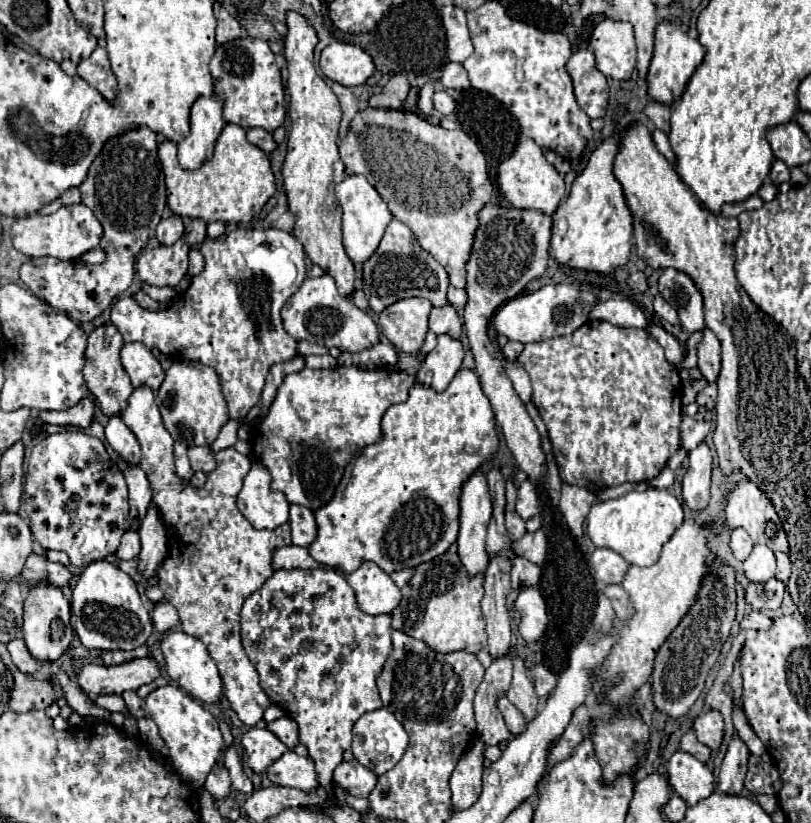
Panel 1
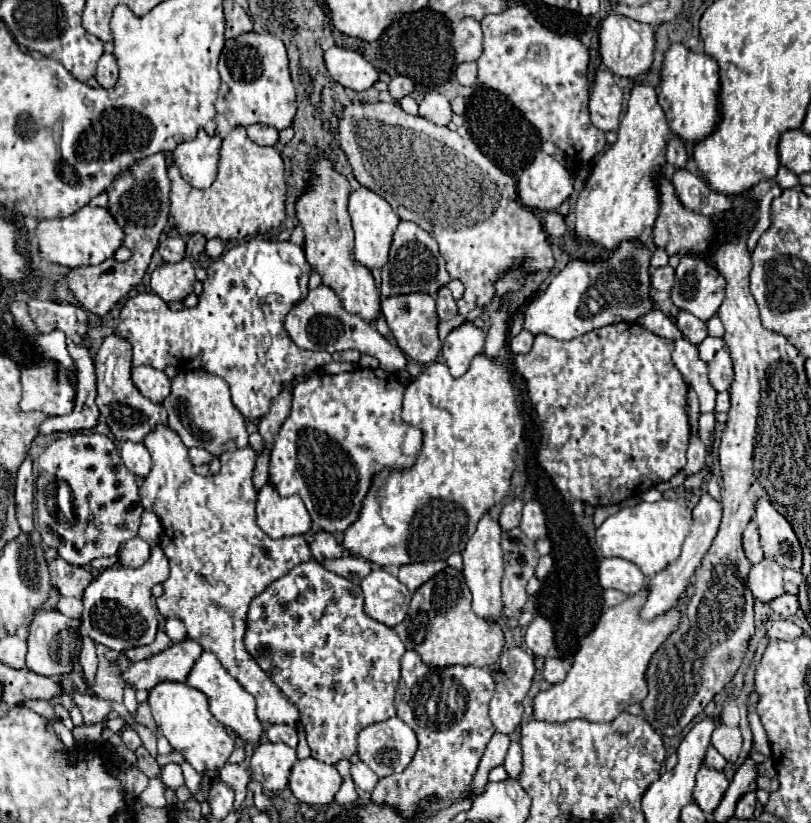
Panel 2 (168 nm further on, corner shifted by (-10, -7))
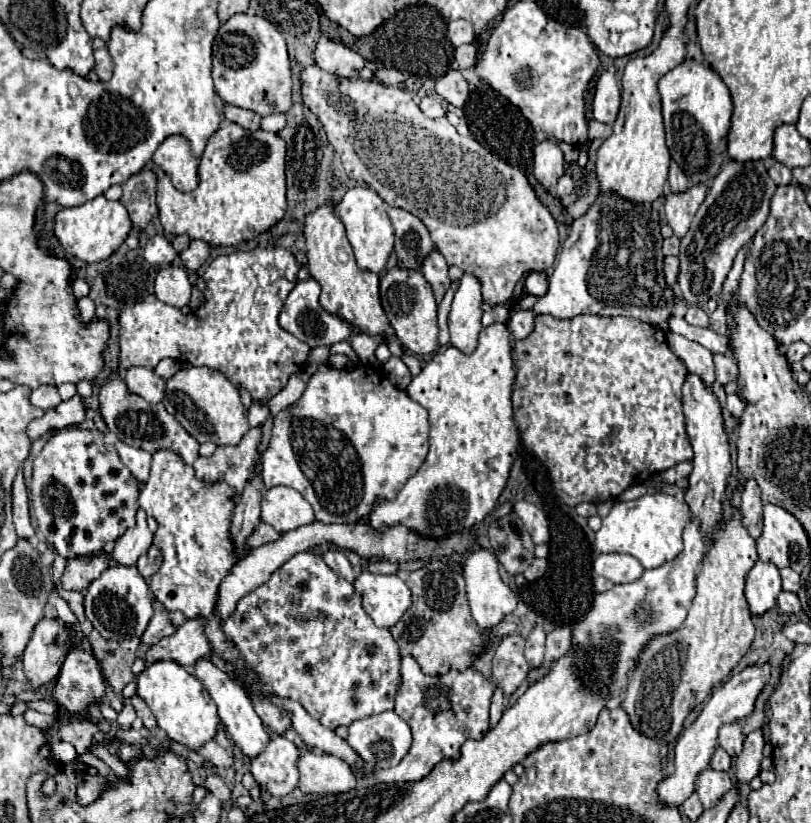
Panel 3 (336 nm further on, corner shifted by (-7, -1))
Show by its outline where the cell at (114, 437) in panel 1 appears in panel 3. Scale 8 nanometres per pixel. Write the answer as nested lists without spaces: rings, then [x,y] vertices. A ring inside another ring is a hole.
[[[117,442],[115,444],[119,456],[121,456],[121,462],[133,472],[133,476],[141,482],[145,482],[149,478],[149,464],[151,464],[151,454],[141,450],[141,448],[133,448],[125,442]]]

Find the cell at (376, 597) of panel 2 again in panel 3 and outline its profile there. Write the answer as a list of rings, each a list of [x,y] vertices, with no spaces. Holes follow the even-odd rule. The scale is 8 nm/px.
[[[361,572],[355,590],[361,592],[363,608],[377,626],[395,626],[411,606],[411,590],[397,574]]]

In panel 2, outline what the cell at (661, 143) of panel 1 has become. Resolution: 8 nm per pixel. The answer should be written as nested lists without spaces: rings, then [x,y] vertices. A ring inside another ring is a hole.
[[[676,170],[672,174],[672,184],[680,204],[696,214],[722,216],[732,208],[732,202],[726,196],[714,192],[704,180],[690,174],[688,170]]]

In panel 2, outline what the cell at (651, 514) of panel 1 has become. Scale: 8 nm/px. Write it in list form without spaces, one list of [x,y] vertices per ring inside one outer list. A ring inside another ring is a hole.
[[[662,498],[660,502],[640,502],[634,508],[622,508],[596,530],[596,542],[604,558],[624,558],[634,562],[648,578],[676,562],[682,544],[690,532],[692,514],[690,508],[674,498]]]

